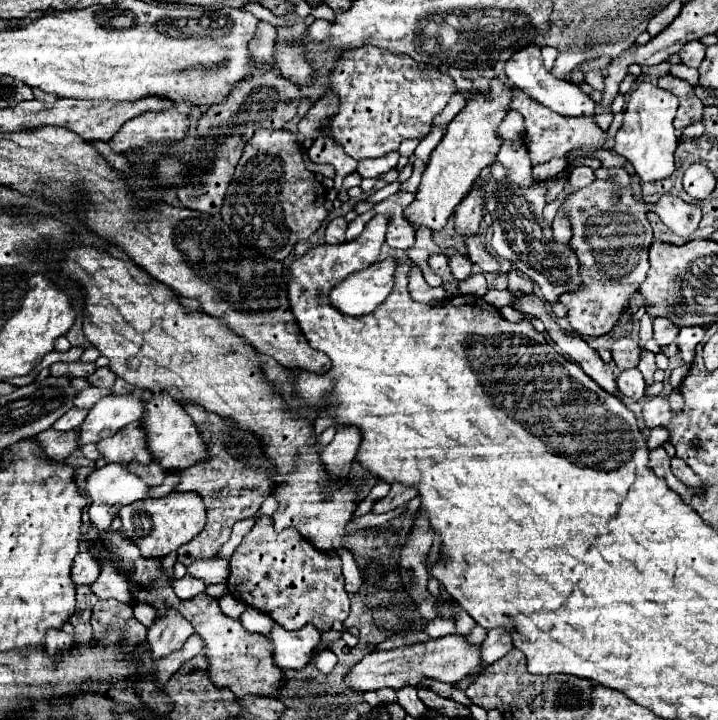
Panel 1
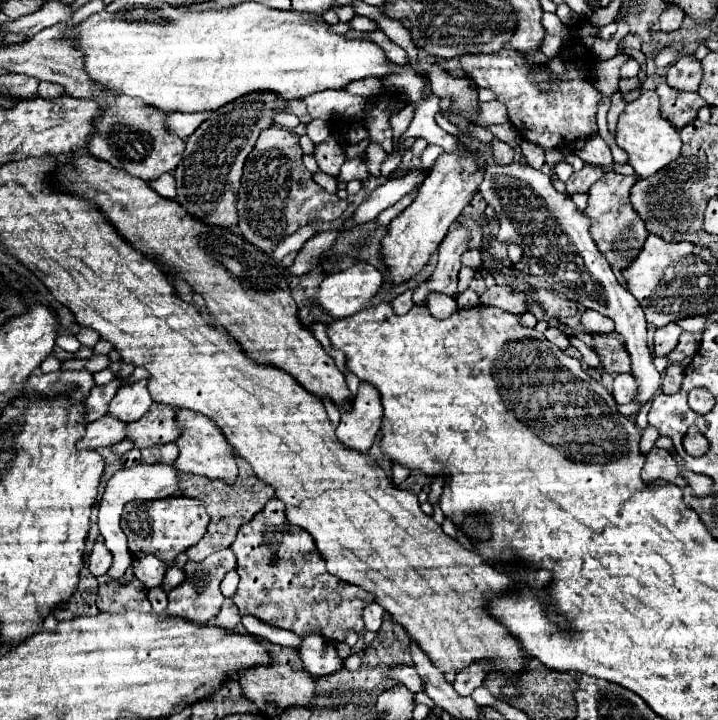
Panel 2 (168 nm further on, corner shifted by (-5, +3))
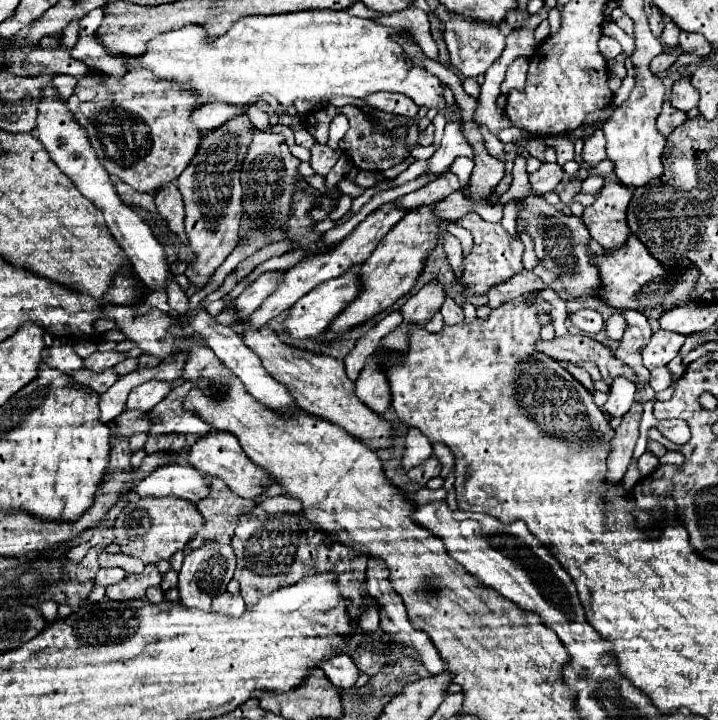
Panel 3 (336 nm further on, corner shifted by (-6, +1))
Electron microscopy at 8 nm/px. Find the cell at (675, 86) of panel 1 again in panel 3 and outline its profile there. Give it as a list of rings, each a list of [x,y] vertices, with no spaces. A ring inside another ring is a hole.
[[[665,101],[663,103],[663,109],[661,109],[659,117],[657,117],[657,129],[667,137],[673,129],[677,129],[679,125],[683,125],[685,119],[687,117],[685,117],[683,111],[677,111],[675,107],[671,107],[669,101]]]

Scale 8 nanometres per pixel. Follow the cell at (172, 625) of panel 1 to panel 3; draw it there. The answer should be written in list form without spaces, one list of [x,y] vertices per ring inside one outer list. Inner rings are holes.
[[[203,545],[199,549],[193,549],[185,555],[183,567],[179,571],[179,593],[181,593],[181,605],[195,607],[201,611],[211,611],[211,601],[217,593],[227,589],[227,583],[233,579],[235,573],[235,553],[231,545]]]

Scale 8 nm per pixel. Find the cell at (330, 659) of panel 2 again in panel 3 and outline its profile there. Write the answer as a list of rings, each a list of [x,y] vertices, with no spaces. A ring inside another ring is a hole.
[[[335,655],[329,661],[323,661],[321,669],[329,677],[329,681],[339,689],[351,689],[361,675],[357,665],[351,661],[349,655]]]

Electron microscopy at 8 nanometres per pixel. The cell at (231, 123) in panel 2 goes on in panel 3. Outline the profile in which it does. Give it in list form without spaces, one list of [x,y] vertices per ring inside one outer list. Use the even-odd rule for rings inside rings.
[[[239,115],[227,121],[223,127],[207,133],[201,141],[197,155],[175,181],[177,189],[183,195],[185,233],[189,237],[189,247],[195,255],[185,275],[197,289],[203,289],[209,283],[215,269],[229,257],[229,253],[235,249],[235,241],[239,239],[241,221],[243,221],[241,219],[243,193],[239,185],[239,173],[241,173],[241,163],[251,143],[253,131],[255,129],[251,127],[247,115]]]

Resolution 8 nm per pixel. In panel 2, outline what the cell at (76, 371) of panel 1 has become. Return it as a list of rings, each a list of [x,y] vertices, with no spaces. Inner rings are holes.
[[[92,355],[90,359],[84,361],[84,367],[82,367],[82,369],[90,371],[90,373],[96,373],[96,371],[106,369],[108,365],[110,365],[110,359],[108,359],[106,355]]]

